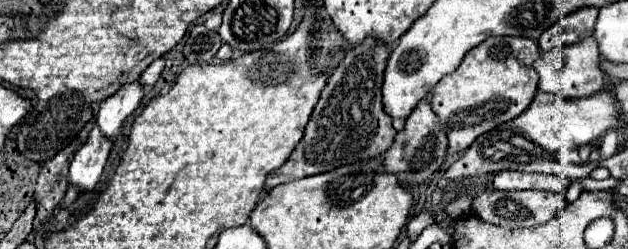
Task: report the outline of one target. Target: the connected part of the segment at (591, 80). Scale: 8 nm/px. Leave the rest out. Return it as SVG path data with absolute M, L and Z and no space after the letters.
M586 37L578 45L566 45L552 51L546 51L540 55L538 61L534 61L534 69L540 77L538 89L544 93L554 93L564 99L580 99L584 95L594 95L602 89L604 75L598 67L598 41L594 37Z

